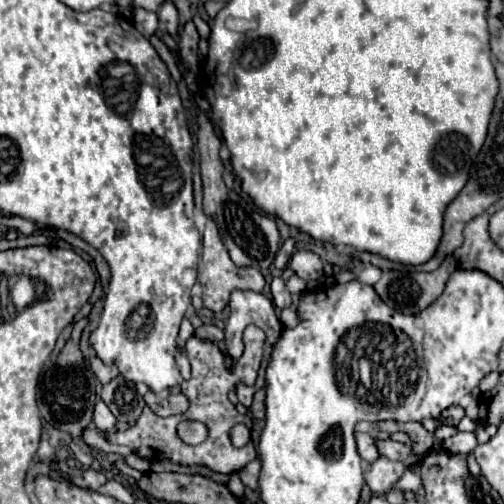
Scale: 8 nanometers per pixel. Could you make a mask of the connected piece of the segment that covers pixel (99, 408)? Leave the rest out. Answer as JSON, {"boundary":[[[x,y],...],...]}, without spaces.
{"boundary":[[[98,401],[98,403],[96,403],[96,409],[94,409],[94,423],[96,423],[96,427],[98,427],[102,433],[112,431],[114,425],[116,425],[116,417],[110,413],[110,409],[106,407],[104,401]]]}

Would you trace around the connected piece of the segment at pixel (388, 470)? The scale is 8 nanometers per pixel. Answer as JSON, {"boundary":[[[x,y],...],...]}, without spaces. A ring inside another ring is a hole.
{"boundary":[[[380,455],[366,473],[366,485],[372,489],[372,493],[386,493],[404,475],[404,471],[406,465],[402,461],[392,461]]]}

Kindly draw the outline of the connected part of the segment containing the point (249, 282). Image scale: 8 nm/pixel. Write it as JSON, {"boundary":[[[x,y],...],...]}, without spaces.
{"boundary":[[[208,219],[206,223],[206,229],[202,233],[202,259],[200,259],[200,267],[198,267],[198,281],[204,289],[202,293],[202,301],[204,301],[204,307],[214,311],[214,313],[220,313],[228,301],[230,301],[230,293],[234,289],[242,289],[242,291],[258,291],[262,293],[264,287],[266,287],[266,281],[264,281],[264,275],[258,271],[258,269],[252,269],[252,267],[236,267],[228,255],[228,251],[224,249],[222,245],[222,239],[220,239],[220,233],[216,229],[216,223],[212,219]]]}

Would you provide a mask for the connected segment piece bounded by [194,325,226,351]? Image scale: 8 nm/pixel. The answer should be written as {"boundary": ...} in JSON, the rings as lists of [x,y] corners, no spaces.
{"boundary":[[[202,325],[202,327],[196,329],[194,335],[200,337],[200,339],[206,339],[206,341],[212,341],[212,343],[216,343],[216,345],[220,347],[220,351],[226,351],[224,333],[222,333],[222,329],[218,329],[216,325]]]}

